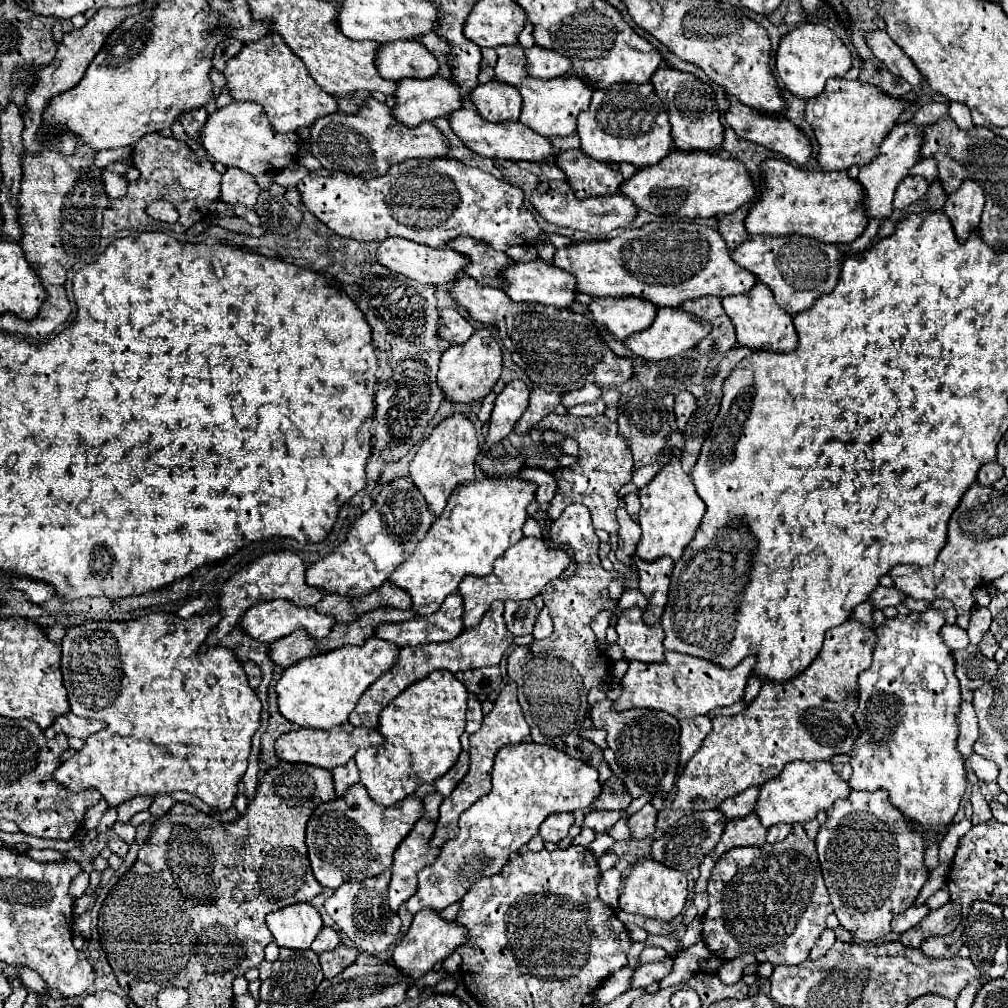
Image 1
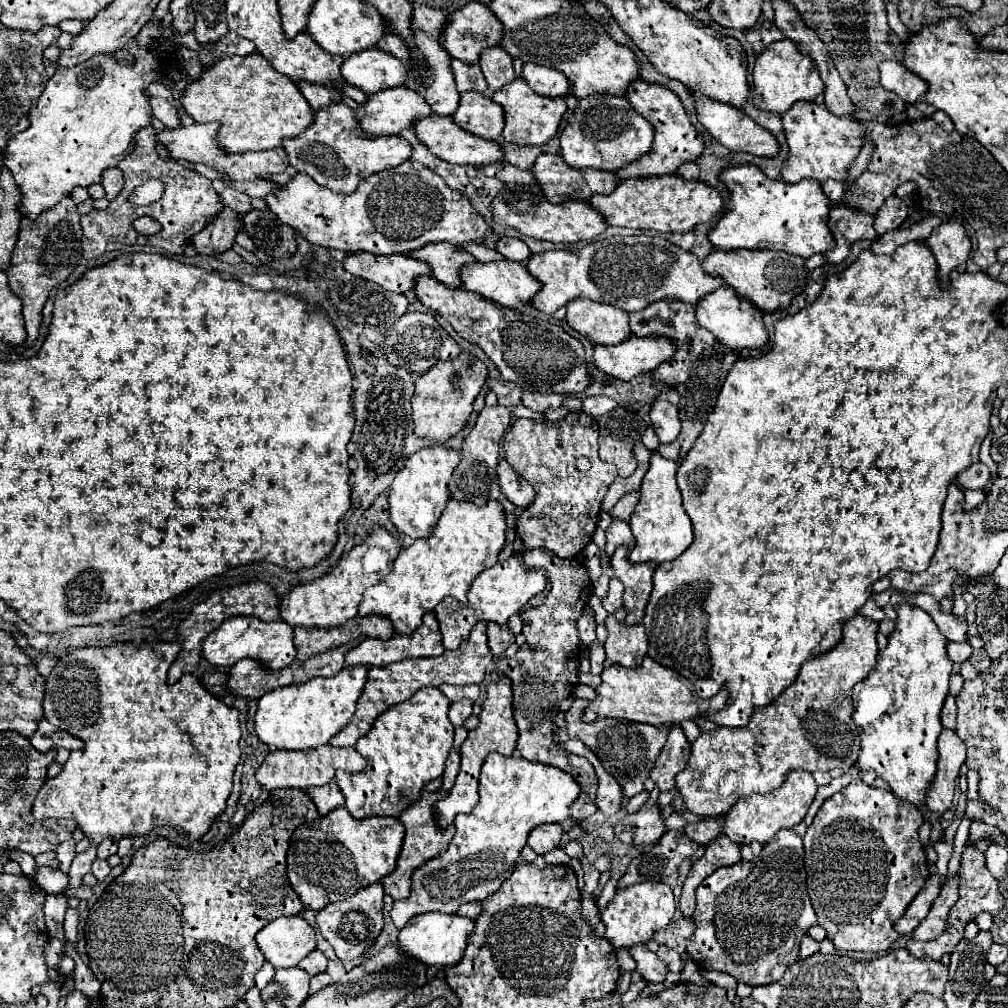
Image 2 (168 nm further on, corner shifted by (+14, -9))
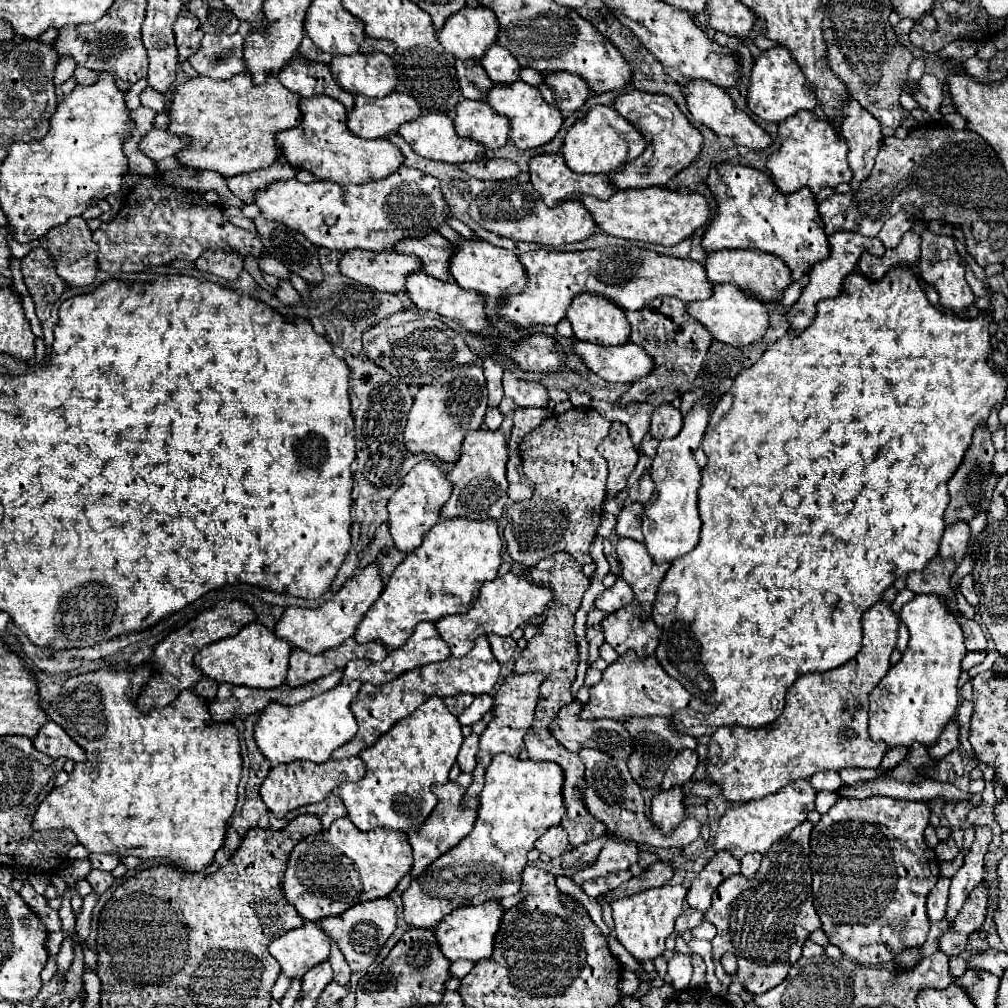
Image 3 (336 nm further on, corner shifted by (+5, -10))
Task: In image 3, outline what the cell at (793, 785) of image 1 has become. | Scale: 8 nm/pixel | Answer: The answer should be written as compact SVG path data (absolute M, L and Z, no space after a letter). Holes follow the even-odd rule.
M799 779L773 795L765 795L763 799L755 799L751 803L741 803L725 811L719 821L717 835L715 835L715 849L727 849L739 859L747 853L767 853L773 843L781 837L787 837L799 823L807 819L807 815L815 809L815 795L817 791L809 783L809 779Z

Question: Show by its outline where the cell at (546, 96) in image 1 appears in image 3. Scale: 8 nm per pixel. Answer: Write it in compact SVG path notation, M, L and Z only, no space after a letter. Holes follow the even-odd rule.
M515 81L511 85L493 85L491 91L487 93L487 103L499 113L505 115L511 123L511 141L519 149L535 149L545 143L549 143L561 129L563 125L563 115L557 107L549 105L537 87L525 83L525 81Z

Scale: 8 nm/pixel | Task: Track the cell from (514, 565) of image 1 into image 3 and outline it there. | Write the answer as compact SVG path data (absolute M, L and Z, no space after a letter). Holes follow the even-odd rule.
M507 573L503 577L497 577L493 581L483 583L479 597L477 597L475 605L471 607L471 611L467 611L463 615L447 615L447 617L439 619L439 623L435 623L435 627L437 627L439 635L443 637L443 641L449 645L451 655L465 657L473 649L473 643L479 635L495 633L495 635L507 637L519 625L529 621L533 615L543 613L551 599L553 599L553 595L547 585L529 583L525 577Z

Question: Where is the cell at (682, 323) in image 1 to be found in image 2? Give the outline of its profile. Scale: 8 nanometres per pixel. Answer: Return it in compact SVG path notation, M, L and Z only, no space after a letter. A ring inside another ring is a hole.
M630 336L616 346L594 346L596 368L618 380L632 380L646 374L670 356L674 356L674 346L666 338Z

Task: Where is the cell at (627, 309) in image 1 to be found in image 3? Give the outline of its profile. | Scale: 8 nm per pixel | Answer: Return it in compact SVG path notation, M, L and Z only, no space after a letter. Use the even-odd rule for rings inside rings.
M595 293L577 295L567 311L567 319L579 341L591 341L597 345L623 345L629 341L631 327L625 311L607 297Z

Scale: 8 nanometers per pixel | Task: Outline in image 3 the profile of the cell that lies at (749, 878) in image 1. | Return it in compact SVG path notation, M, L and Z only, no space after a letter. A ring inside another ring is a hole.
M805 821L795 827L787 839L781 839L763 855L761 867L755 875L731 875L715 889L705 921L717 927L717 935L711 945L715 975L721 983L729 985L733 979L737 979L743 989L753 995L769 991L787 977L791 965L801 957L801 947L809 933L821 929L811 897L809 835L811 823ZM725 953L733 953L737 957L735 975L727 973L721 965L721 957Z

